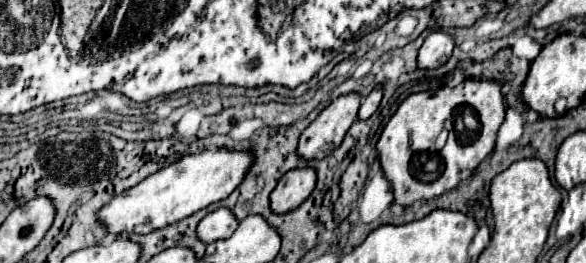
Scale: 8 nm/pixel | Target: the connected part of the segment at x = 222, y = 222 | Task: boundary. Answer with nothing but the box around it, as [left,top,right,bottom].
[198,207,238,243]

